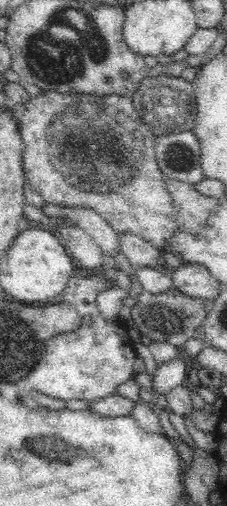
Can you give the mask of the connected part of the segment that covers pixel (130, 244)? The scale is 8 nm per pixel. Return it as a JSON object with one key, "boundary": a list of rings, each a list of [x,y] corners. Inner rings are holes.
{"boundary":[[[131,232],[117,233],[120,251],[134,268],[155,267],[163,263],[163,250],[152,246],[148,241]]]}

